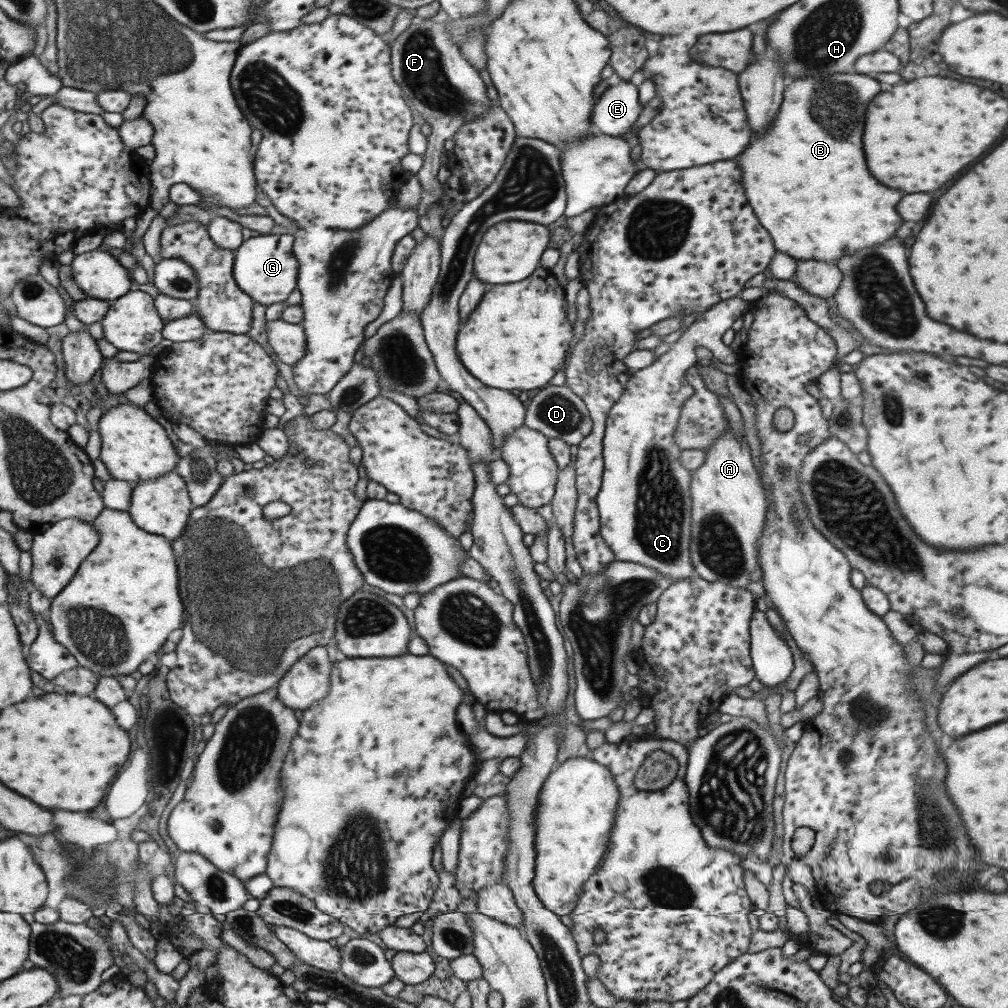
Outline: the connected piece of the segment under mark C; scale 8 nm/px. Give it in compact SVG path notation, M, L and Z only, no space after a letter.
M736 296L712 305L698 314L696 322L686 328L682 336L659 356L654 365L634 371L626 384L626 391L607 415L603 436L603 477L596 505L599 511L600 536L614 553L614 561L638 562L650 566L656 572L672 578L673 582L690 578L696 574L690 559L690 532L692 524L692 496L690 478L692 473L680 461L683 451L675 442L675 431L683 404L694 394L693 386L685 378L685 372L697 365L696 345L711 350L722 364L740 363L742 356L735 353L722 341L722 335L743 316L746 310L753 310L753 301L744 301Z

